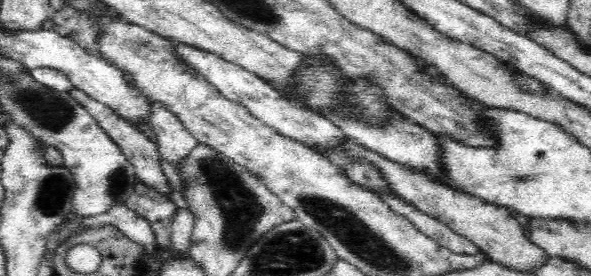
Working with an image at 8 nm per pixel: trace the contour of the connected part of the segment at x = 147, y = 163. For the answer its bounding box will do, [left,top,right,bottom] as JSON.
[68,87,171,197]

